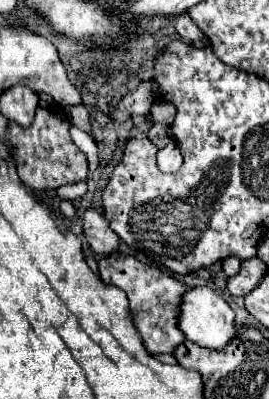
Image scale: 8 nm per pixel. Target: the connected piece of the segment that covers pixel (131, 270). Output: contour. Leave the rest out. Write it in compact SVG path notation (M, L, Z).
M113 253L99 261L99 275L105 283L111 283L127 293L129 309L133 313L135 325L137 325L149 353L153 353L153 355L173 353L175 347L185 341L185 335L179 331L175 319L179 313L181 295L189 289L187 285L179 283L175 277L171 277L151 265L137 261L131 255L119 255L119 253Z

